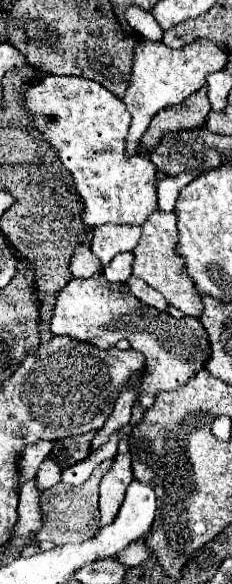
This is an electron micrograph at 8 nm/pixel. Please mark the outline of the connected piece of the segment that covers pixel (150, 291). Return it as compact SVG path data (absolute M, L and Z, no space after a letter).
M130 276L130 280L128 280L128 286L130 286L130 292L132 294L136 294L136 298L140 298L144 304L148 304L148 306L156 306L158 310L166 310L166 300L164 300L164 296L160 294L160 292L156 292L154 288L150 288L144 280L140 280L140 278L136 278L136 276Z

